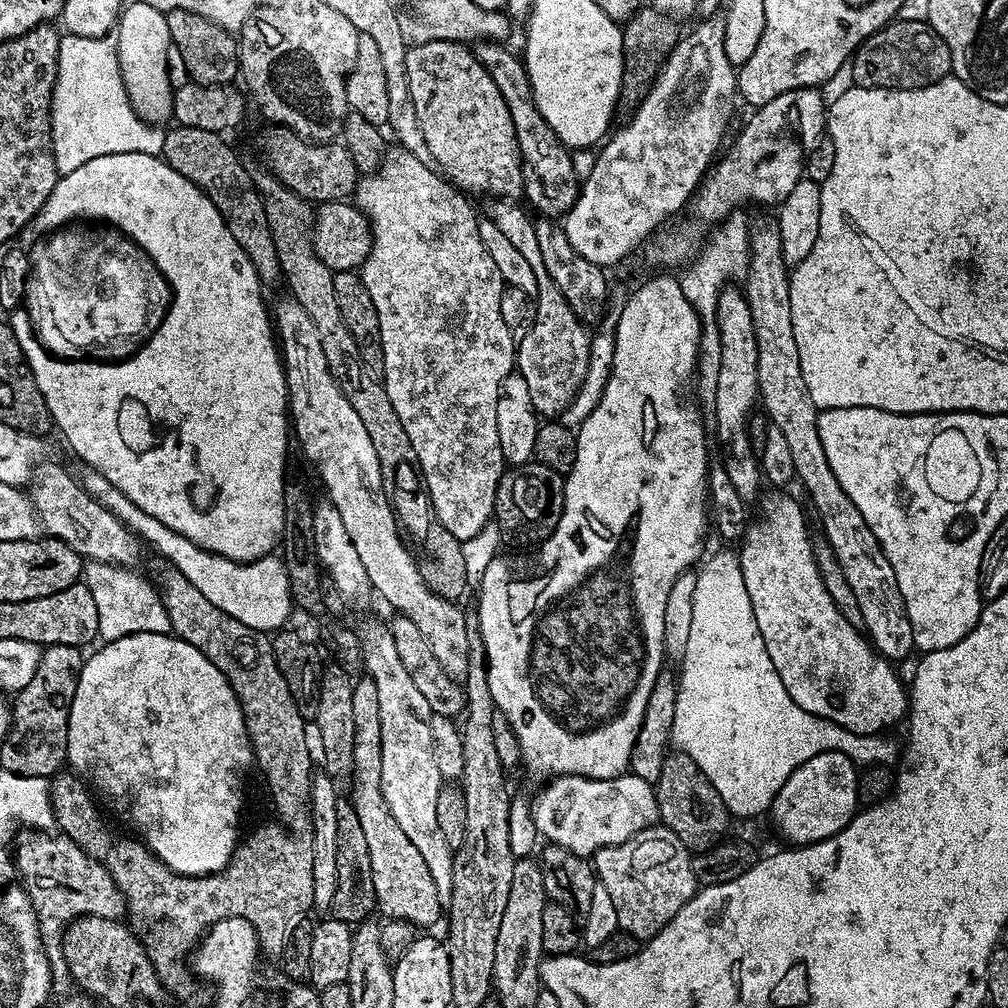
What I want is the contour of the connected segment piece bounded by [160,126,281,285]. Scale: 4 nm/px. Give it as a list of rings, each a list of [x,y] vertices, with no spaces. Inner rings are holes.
[[[172,126],[165,131],[160,156],[171,168],[178,170],[182,178],[190,178],[190,182],[194,182],[194,186],[201,188],[210,198],[210,202],[218,206],[230,234],[234,234],[234,242],[238,242],[238,246],[242,246],[244,253],[252,259],[254,270],[259,274],[261,281],[265,285],[272,284],[275,280],[281,279],[280,263],[274,250],[274,238],[270,238],[270,226],[266,226],[264,198],[258,194],[254,186],[251,171],[247,167],[244,169],[239,154],[224,140],[227,139],[221,133],[198,130],[198,126]]]

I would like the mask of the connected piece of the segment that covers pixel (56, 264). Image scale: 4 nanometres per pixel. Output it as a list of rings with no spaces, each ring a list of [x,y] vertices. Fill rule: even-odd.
[[[82,220],[65,226],[57,231],[47,233],[36,244],[36,249],[30,252],[30,271],[26,277],[24,294],[22,297],[23,311],[28,313],[34,334],[32,340],[36,340],[36,348],[48,356],[48,360],[59,363],[62,366],[102,366],[104,368],[116,368],[117,366],[130,366],[131,360],[138,358],[140,352],[146,351],[146,345],[156,340],[156,335],[162,334],[165,325],[169,324],[172,316],[172,307],[178,303],[178,290],[172,284],[172,276],[169,272],[160,272],[162,266],[156,260],[154,250],[145,250],[137,244],[135,239],[126,235],[125,229],[114,226],[111,220]]]

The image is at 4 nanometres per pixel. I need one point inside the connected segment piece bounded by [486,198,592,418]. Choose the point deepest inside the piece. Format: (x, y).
(553, 358)

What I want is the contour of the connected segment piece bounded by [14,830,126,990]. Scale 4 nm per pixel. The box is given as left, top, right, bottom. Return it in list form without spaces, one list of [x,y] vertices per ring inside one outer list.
[[[24,830],[15,837],[14,859],[22,887],[32,900],[32,908],[40,923],[40,937],[44,939],[44,952],[48,956],[48,965],[52,971],[53,989],[72,988],[74,981],[70,974],[70,966],[66,966],[64,951],[60,941],[64,938],[64,929],[79,916],[101,916],[111,920],[120,920],[125,915],[124,896],[118,890],[114,878],[104,866],[94,858],[87,856],[68,836],[55,834],[48,830]]]

